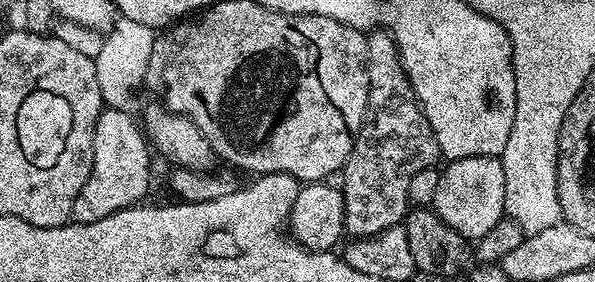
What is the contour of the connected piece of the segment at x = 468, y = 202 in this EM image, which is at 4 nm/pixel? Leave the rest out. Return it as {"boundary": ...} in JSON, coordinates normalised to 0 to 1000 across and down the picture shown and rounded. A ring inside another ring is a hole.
{"boundary":[[[787,557],[755,571],[750,589],[741,599],[738,677],[731,677],[724,730],[728,752],[739,762],[751,805],[765,805],[765,819],[783,848],[818,833],[818,819],[849,770],[849,652],[840,567],[834,557]]]}

